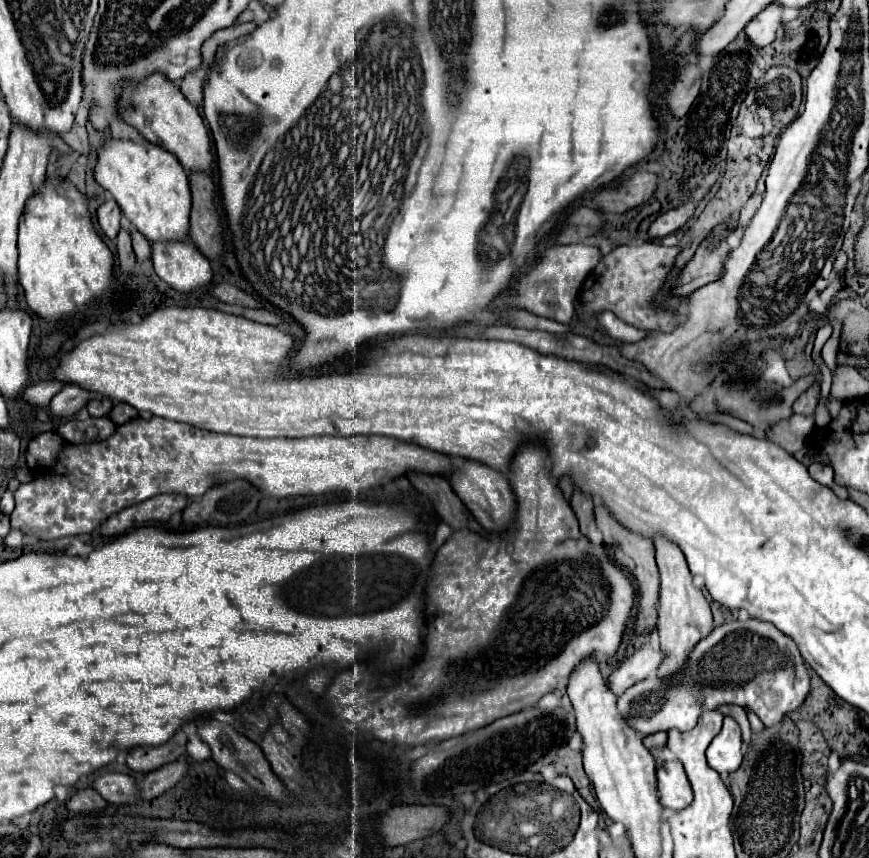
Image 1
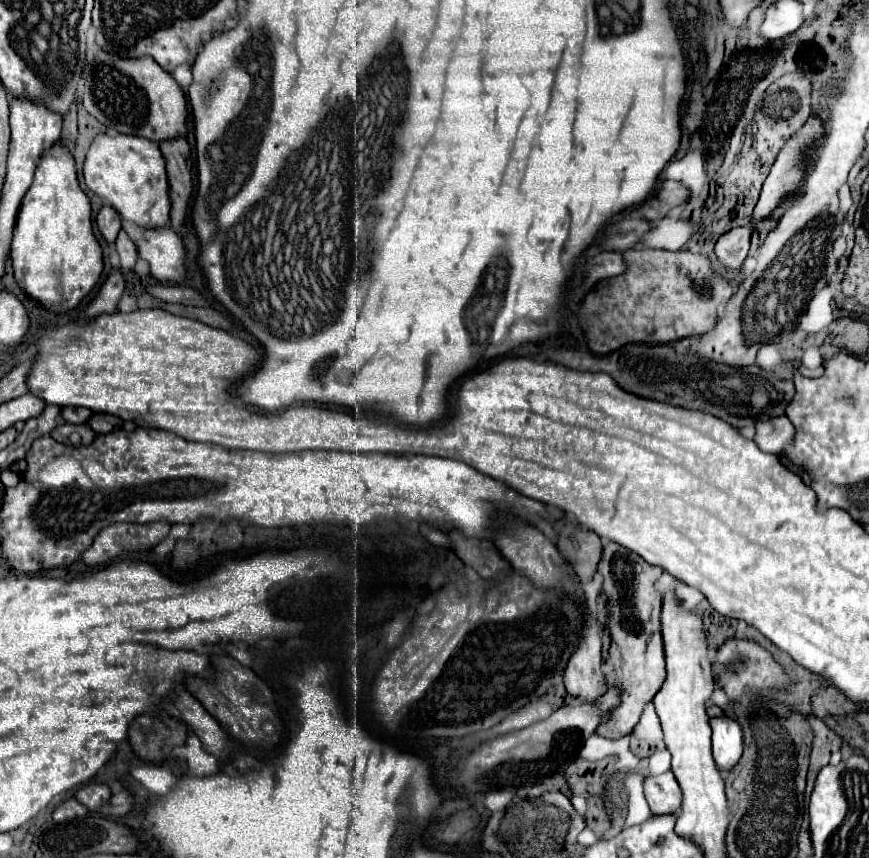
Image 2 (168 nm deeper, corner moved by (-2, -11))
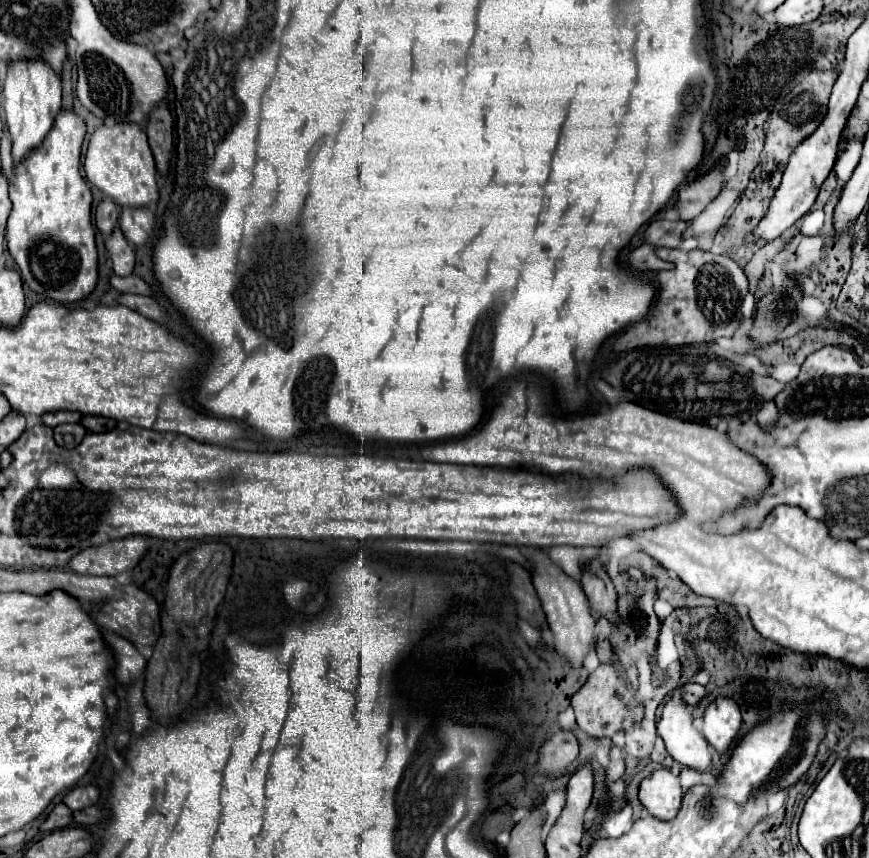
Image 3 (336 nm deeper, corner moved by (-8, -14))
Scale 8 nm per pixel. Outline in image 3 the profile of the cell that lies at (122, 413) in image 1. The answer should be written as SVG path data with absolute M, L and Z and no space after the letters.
M82 416L82 418L80 418L80 424L82 424L86 430L90 430L90 432L106 432L108 426L110 426L110 428L116 426L114 420L106 420L106 418L102 418L102 416Z

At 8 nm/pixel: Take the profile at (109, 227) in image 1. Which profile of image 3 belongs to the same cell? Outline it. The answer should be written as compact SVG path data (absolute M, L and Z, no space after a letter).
M104 198L98 206L96 206L96 228L102 232L102 234L110 234L110 230L118 224L118 206L110 200L110 198Z

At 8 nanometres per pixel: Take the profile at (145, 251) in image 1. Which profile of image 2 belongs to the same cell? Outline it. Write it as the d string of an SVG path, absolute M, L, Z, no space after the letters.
M120 231L118 239L116 239L116 249L120 255L122 269L134 269L134 265L138 261L138 247L134 245L134 241L128 237L126 231Z

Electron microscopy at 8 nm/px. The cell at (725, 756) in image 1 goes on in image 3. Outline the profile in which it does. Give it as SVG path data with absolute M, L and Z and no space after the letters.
M718 698L704 712L704 738L718 752L726 752L736 742L740 724L740 706L732 698Z

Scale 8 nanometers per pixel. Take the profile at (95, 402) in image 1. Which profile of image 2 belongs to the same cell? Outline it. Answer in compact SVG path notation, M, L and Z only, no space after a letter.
M62 407L62 417L66 423L82 425L82 423L88 423L88 419L92 417L92 411L82 407Z

